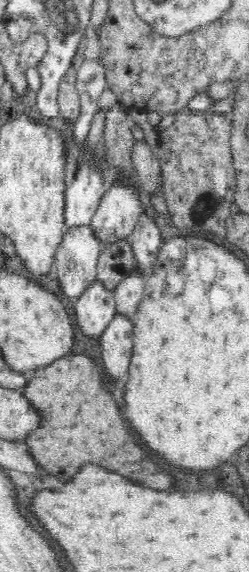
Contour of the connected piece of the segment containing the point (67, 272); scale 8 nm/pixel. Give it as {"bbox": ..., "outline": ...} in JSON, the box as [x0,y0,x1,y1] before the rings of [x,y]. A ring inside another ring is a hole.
{"bbox":[52,225,102,298],"outline":[[[90,225],[67,229],[57,246],[52,273],[60,282],[61,294],[79,298],[96,280],[102,245],[91,234]]]}

